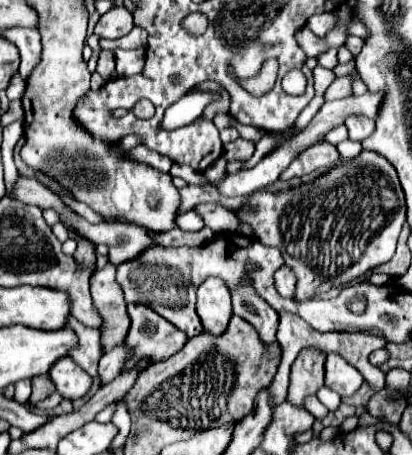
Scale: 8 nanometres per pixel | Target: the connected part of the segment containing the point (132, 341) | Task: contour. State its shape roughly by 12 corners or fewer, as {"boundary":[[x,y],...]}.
{"boundary":[[128,303],[126,341],[158,363],[188,341],[182,331],[142,303]]}

